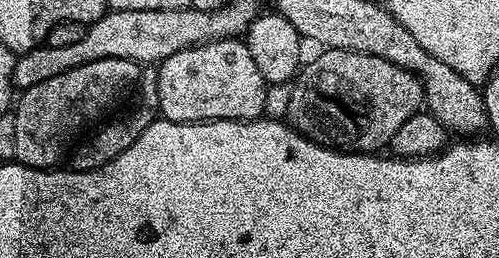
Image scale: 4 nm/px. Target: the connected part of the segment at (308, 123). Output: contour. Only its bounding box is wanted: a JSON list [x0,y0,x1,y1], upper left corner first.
[286,49,423,154]

